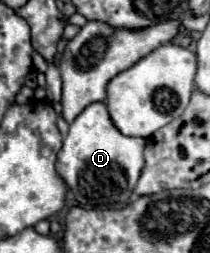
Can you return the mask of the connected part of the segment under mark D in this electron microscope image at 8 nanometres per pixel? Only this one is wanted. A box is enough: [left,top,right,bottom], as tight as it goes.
[56,103,144,209]

